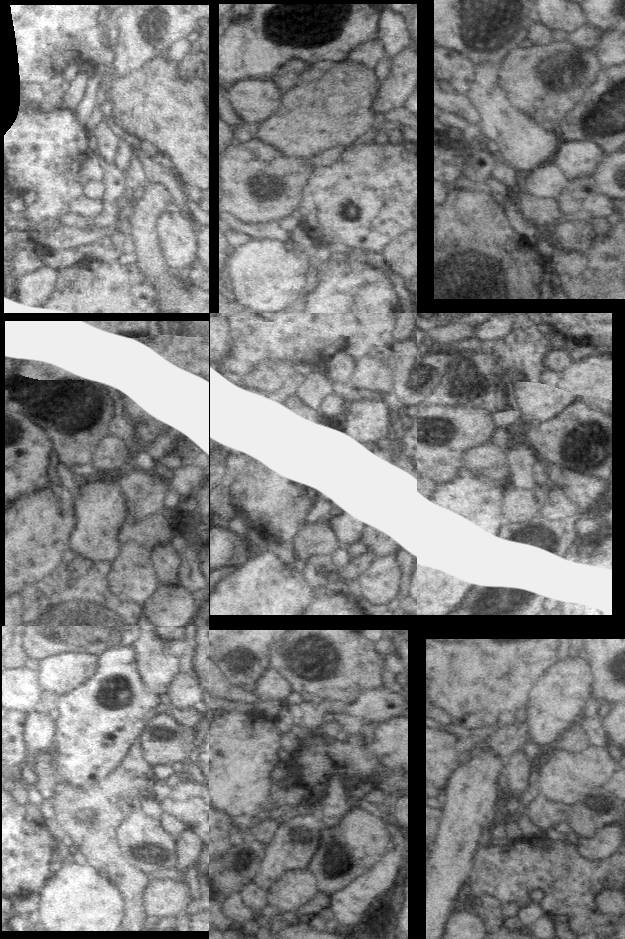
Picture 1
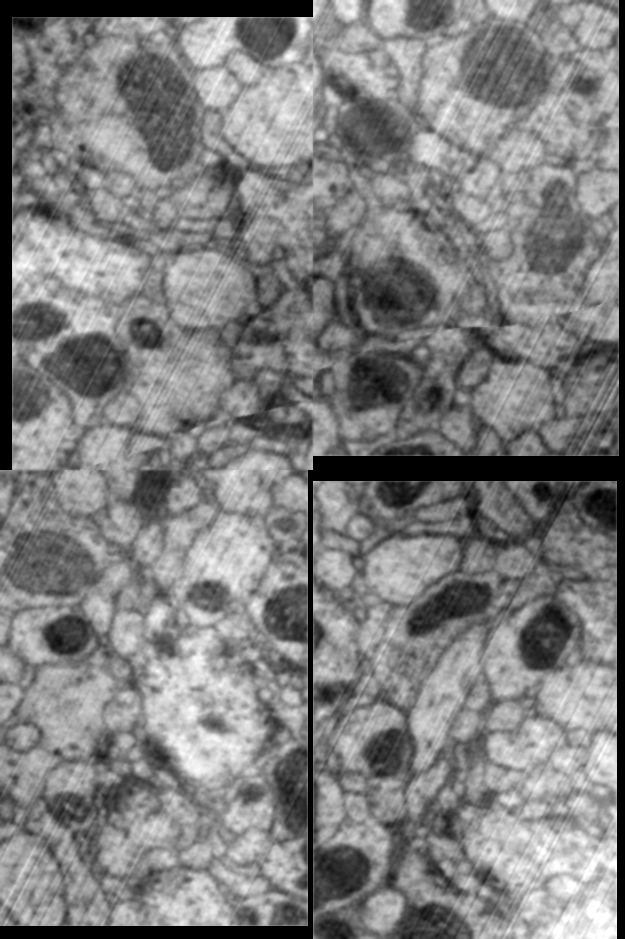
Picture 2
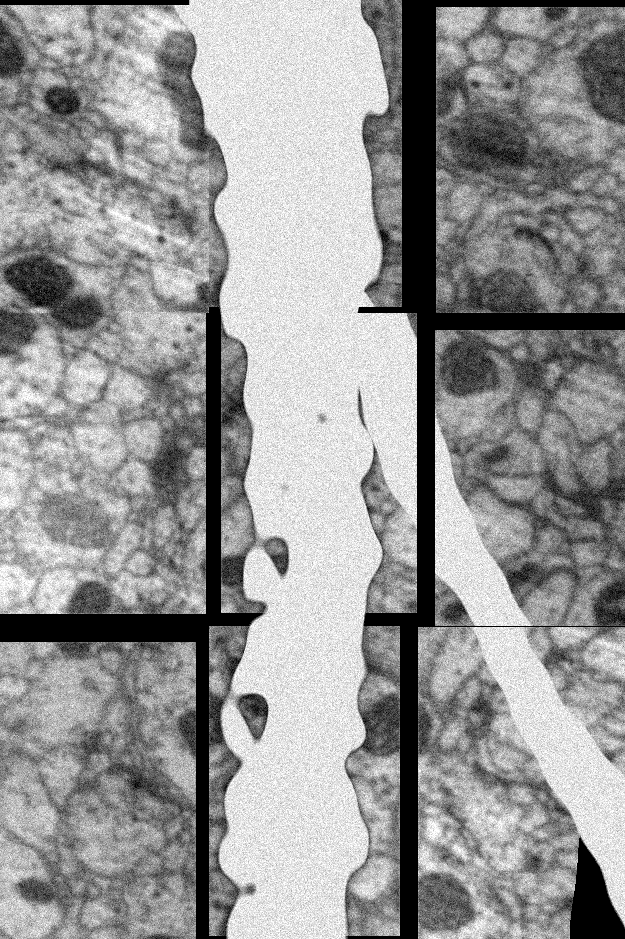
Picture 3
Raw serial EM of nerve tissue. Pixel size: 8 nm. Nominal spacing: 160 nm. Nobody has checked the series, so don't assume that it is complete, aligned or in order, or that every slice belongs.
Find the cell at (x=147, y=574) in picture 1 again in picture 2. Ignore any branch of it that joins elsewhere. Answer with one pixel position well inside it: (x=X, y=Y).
(x=82, y=490)

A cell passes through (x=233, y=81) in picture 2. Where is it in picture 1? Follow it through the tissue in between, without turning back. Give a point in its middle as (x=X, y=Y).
(x=253, y=100)

